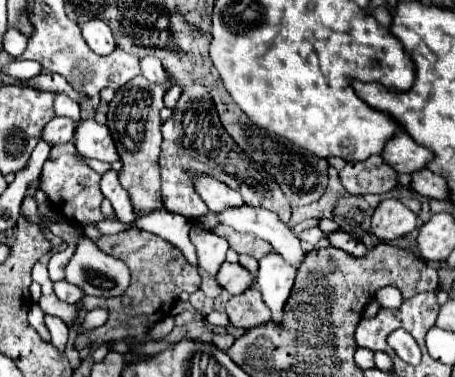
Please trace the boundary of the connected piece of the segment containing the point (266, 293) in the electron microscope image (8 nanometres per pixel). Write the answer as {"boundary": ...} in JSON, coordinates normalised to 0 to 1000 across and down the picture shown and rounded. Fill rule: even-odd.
{"boundary":[[[587,668],[569,690],[565,716],[565,764],[578,780],[582,806],[596,817],[600,838],[596,849],[618,849],[618,822],[626,812],[626,796],[635,790],[640,759],[648,743],[648,711],[631,700],[613,668]]]}

